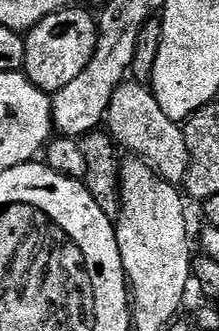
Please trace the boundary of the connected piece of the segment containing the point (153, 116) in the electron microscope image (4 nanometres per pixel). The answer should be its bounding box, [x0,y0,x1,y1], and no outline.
[106,80,190,183]

